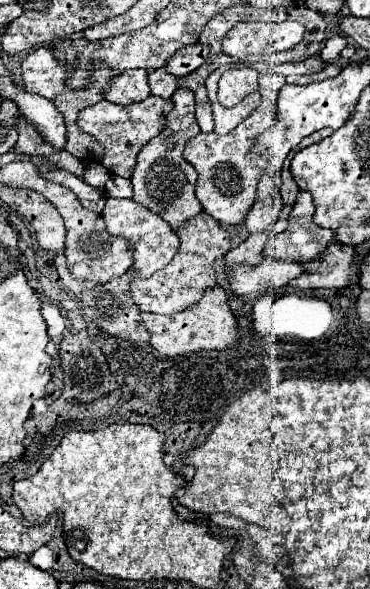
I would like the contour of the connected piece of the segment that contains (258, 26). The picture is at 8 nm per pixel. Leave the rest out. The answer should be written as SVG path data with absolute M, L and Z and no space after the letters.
M240 21L222 39L222 53L236 59L244 59L254 53L278 53L294 47L302 41L304 25L296 21L264 23L264 21Z

